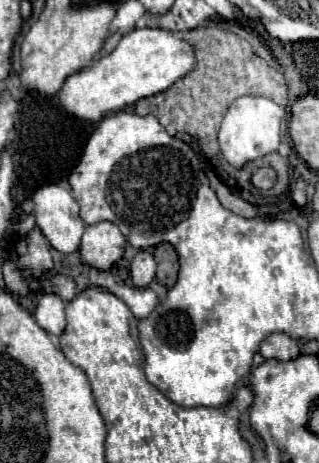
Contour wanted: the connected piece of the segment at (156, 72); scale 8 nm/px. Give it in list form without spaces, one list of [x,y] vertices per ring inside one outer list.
[[[134,30],[126,34],[114,52],[94,60],[86,70],[66,78],[58,92],[60,108],[84,122],[100,122],[106,112],[122,110],[140,98],[154,96],[170,88],[194,66],[192,46],[168,30]]]

